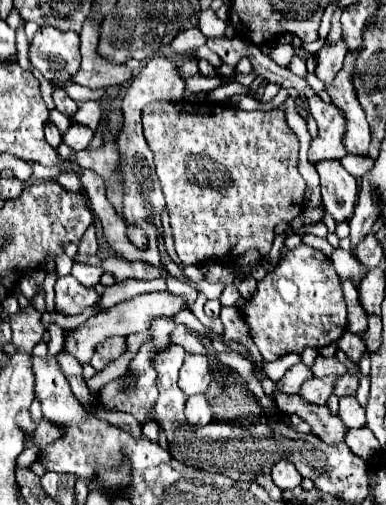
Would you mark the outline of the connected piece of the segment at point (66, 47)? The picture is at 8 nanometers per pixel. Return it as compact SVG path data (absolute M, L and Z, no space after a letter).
M40 27L30 41L28 59L50 83L66 83L80 69L80 37L72 31Z

